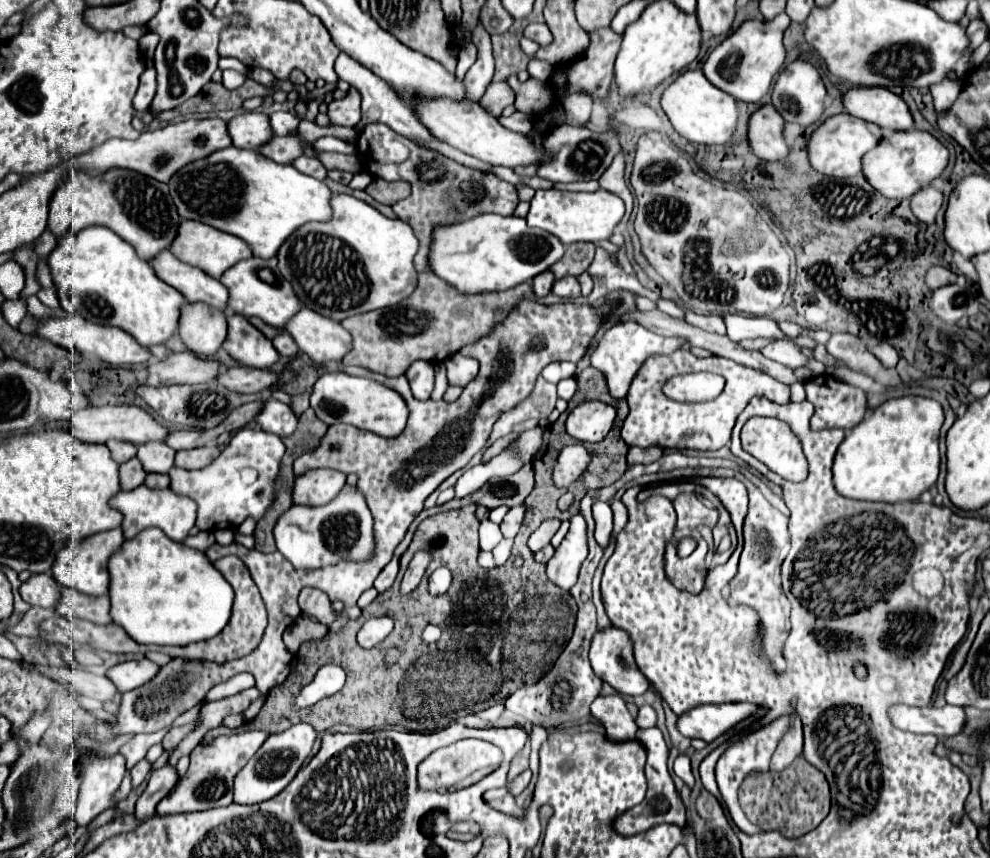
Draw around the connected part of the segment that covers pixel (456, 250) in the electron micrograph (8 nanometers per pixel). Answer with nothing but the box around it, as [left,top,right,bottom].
[431,213,565,293]

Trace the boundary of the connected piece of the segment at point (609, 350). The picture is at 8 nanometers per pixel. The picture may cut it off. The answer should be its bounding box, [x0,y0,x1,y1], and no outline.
[589,323,687,399]

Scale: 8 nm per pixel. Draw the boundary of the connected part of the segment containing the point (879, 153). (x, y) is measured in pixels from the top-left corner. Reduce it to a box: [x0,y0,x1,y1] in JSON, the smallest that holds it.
[863,131,949,199]

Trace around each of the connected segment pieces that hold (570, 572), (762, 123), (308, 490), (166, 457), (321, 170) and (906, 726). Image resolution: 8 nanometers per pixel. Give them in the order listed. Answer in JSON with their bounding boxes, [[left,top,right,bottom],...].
[[547,515,587,591],[749,105,789,161],[293,469,345,505],[137,443,175,473],[291,155,327,179],[891,707,967,737]]

